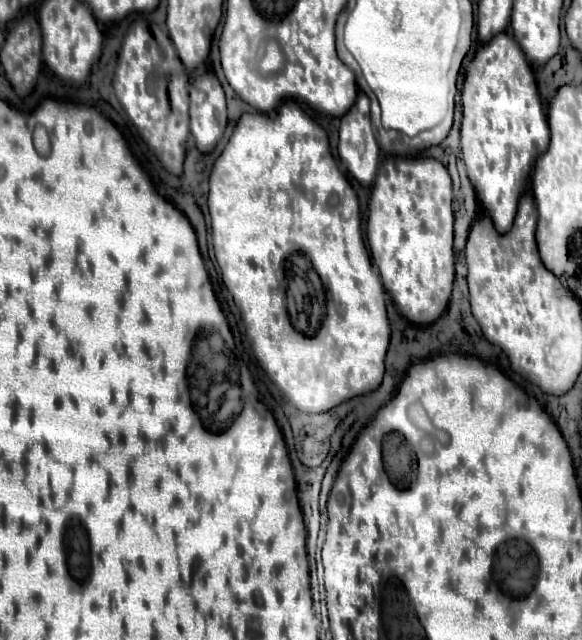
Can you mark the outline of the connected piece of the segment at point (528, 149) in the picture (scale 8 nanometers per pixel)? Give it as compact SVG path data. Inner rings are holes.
M498 33L472 59L462 89L462 159L468 179L498 233L506 233L516 217L518 201L534 169L536 157L542 155L550 141L548 119L536 89L534 73L526 63L518 43L508 33Z

